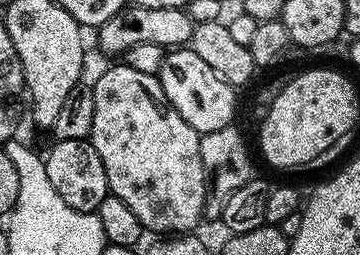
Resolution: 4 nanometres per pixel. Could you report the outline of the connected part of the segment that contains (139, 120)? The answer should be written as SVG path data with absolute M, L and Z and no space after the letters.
M119 64L119 66L108 67L98 79L93 79L92 85L96 96L96 116L92 119L92 132L89 136L89 142L95 146L103 161L108 184L110 185L109 193L115 194L120 200L124 200L124 204L128 204L128 208L132 208L136 220L140 220L143 228L147 231L155 230L155 235L189 235L191 232L197 231L198 221L203 221L204 218L206 199L208 197L208 167L202 163L202 157L200 156L200 135L197 130L192 128L192 124L188 124L188 120L184 120L184 116L180 116L180 112L176 112L176 108L172 108L168 96L164 96L164 88L160 84L158 75L149 74L148 72L136 72L136 68Z

